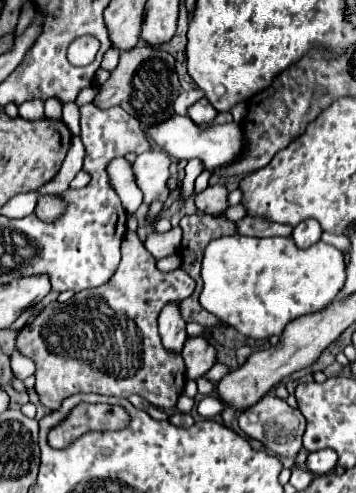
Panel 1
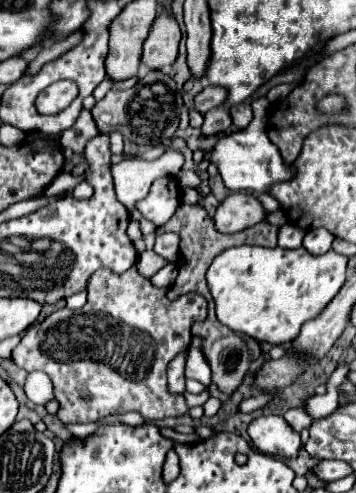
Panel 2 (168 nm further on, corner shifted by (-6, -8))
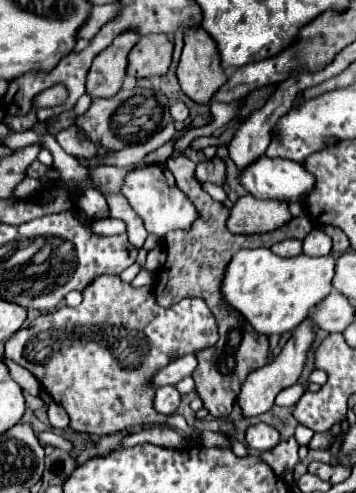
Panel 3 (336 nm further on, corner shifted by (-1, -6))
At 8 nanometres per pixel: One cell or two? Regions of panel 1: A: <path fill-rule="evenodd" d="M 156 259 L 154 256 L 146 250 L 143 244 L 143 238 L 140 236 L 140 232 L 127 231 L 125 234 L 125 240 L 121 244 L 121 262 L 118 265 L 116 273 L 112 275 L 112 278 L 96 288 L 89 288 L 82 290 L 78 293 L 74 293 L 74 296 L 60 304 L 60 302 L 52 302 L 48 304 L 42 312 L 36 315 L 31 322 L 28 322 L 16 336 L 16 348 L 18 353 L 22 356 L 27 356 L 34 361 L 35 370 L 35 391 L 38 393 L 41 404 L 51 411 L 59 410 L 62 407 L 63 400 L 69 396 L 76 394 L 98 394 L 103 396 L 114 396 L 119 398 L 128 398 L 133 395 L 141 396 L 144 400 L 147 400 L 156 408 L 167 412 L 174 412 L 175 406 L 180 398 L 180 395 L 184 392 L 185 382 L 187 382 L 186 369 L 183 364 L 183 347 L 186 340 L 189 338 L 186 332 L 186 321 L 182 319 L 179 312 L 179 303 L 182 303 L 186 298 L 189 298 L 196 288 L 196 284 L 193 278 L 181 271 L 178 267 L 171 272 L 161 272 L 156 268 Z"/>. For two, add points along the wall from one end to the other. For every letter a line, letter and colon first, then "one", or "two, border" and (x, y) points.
A: two, border (178, 303), (169, 302), (158, 314), (157, 322), (163, 347), (172, 354), (181, 354)

